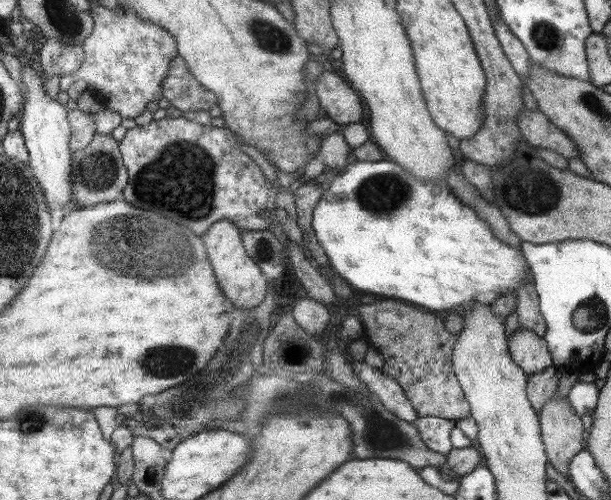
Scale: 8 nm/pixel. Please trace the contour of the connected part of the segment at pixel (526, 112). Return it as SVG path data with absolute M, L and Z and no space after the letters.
M524 108L517 115L517 126L520 127L523 138L531 145L557 151L568 160L579 158L577 143L557 127L544 112Z

